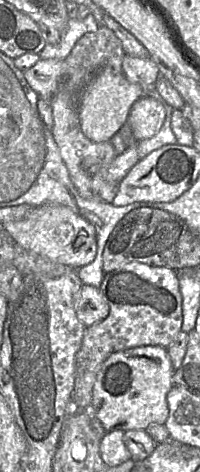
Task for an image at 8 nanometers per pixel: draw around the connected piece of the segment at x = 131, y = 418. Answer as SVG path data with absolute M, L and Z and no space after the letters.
M142 346L114 352L97 373L91 412L107 432L146 431L149 426L163 425L169 414L167 394L174 386L174 372L167 350L161 346Z

